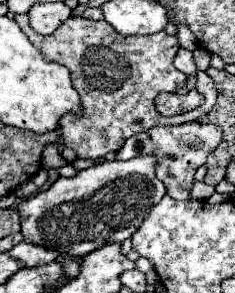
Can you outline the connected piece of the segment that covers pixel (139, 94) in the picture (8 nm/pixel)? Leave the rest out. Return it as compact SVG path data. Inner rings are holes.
M16 16L22 32L30 38L30 42L42 52L44 60L62 64L72 74L72 86L80 94L82 114L64 114L60 120L60 136L64 146L72 148L78 158L100 158L106 156L110 150L118 152L128 136L138 132L146 132L154 126L168 126L168 124L184 124L196 121L206 114L217 101L218 92L213 80L206 72L197 72L195 89L204 97L198 108L176 114L176 116L162 116L156 110L156 96L160 92L178 92L186 86L188 78L180 70L172 66L174 56L180 48L176 36L156 32L152 36L122 36L112 30L112 26L104 20L86 20L86 18L68 18L54 34L42 36L34 32L28 24L28 16ZM124 72L136 72L132 78Z

